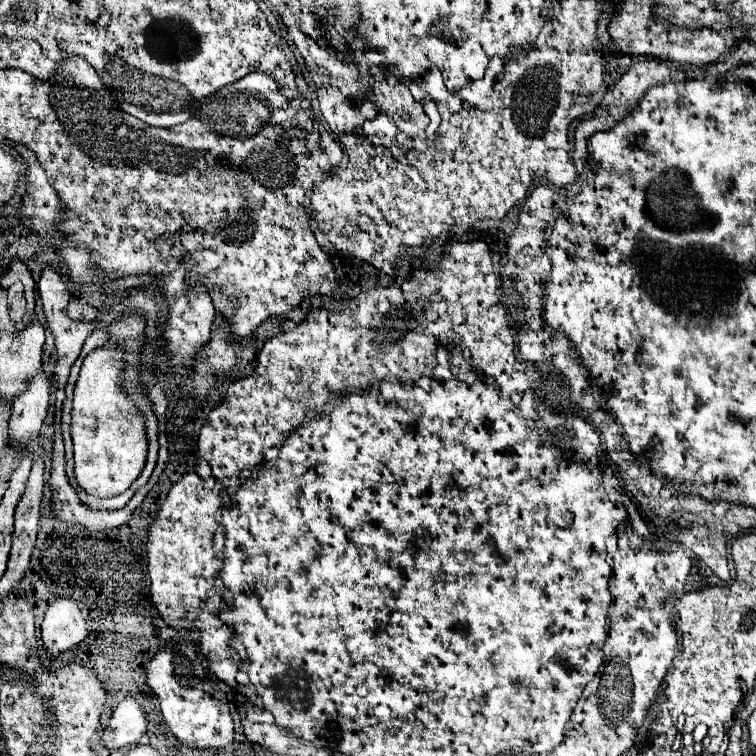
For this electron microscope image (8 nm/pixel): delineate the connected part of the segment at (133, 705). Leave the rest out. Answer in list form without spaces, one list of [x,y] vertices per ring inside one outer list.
[[[126,696],[110,716],[110,724],[102,734],[106,748],[124,748],[138,742],[148,732],[146,712],[134,696]]]

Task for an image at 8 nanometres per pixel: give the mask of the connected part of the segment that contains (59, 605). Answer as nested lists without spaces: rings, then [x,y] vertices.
[[[58,598],[54,604],[50,604],[40,628],[44,646],[52,656],[70,650],[72,646],[86,640],[86,636],[90,636],[78,602],[72,598]]]

